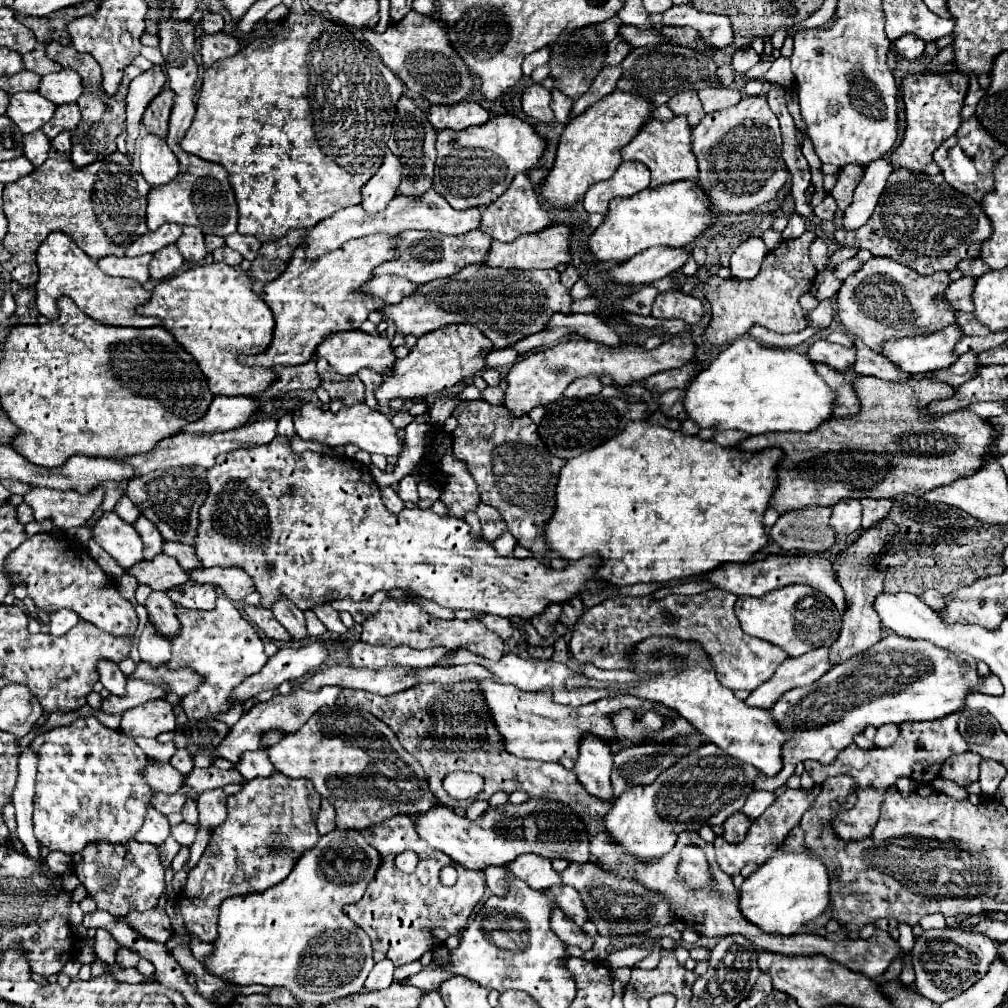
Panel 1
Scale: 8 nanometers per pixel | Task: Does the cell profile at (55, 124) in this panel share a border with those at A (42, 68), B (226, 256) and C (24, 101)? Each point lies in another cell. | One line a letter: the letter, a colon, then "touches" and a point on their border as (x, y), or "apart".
A: apart
B: apart
C: touches (50, 118)

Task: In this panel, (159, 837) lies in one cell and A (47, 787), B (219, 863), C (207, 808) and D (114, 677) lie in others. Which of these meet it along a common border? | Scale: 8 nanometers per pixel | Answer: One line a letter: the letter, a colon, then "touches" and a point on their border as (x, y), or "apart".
A: touches (142, 822)
B: apart
C: apart
D: apart

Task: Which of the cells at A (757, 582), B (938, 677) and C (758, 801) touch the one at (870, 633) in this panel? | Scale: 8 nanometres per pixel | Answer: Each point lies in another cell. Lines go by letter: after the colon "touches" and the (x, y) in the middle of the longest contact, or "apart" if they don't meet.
A: touches (840, 586)
B: touches (861, 652)
C: apart

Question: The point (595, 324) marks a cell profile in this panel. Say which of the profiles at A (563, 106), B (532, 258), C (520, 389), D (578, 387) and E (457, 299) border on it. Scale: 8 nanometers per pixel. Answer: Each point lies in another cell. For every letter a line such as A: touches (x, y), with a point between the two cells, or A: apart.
A: apart
B: apart
C: touches (600, 343)
D: apart
E: touches (557, 312)

